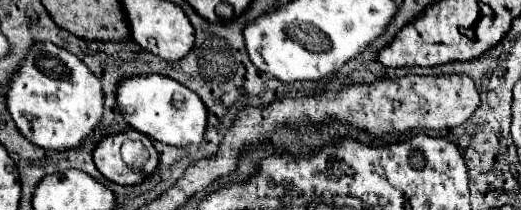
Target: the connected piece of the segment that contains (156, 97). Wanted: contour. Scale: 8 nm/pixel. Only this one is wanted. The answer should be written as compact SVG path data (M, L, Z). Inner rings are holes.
M137 75L131 79L121 81L117 89L117 105L125 117L125 121L149 135L151 139L157 139L165 145L173 147L187 147L187 145L201 145L205 141L205 131L207 131L207 107L185 85L165 77L165 75Z

